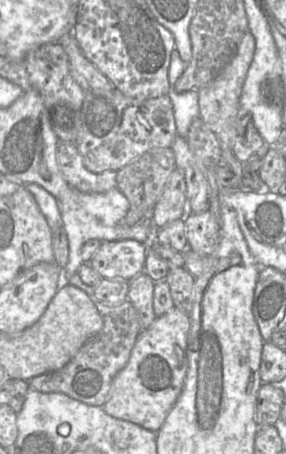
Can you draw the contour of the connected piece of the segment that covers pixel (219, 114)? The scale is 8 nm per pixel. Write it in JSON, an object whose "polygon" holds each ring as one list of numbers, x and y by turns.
{"polygon":[[247,31,231,62,217,78,198,90,200,118,219,139,222,152,233,150,237,136,237,121,241,113,239,99,254,53,255,39,251,32]]}

